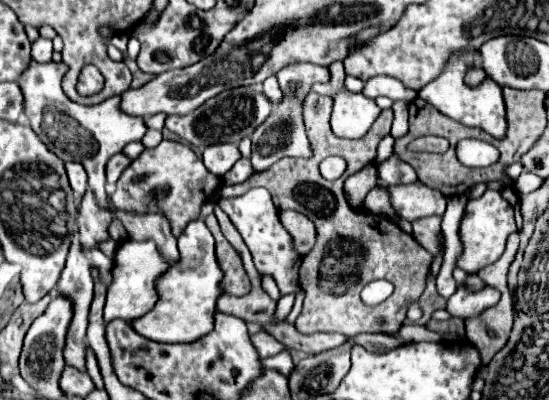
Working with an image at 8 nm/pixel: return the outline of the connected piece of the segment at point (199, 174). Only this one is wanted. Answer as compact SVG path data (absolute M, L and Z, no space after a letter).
M162 140L156 148L144 150L120 176L110 202L126 212L164 212L172 222L172 234L180 236L188 222L196 220L200 206L222 188L222 178L214 176L196 152L182 142Z

